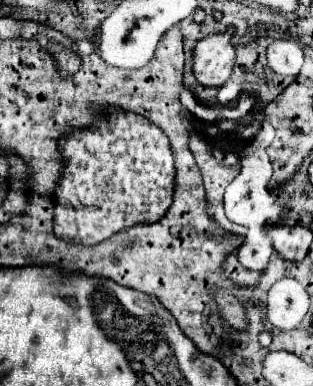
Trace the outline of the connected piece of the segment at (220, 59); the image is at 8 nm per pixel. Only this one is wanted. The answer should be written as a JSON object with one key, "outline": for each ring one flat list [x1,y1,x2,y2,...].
{"outline":[[208,35,194,47,192,71,200,85,218,87,230,79,234,61,236,57,230,35]]}

